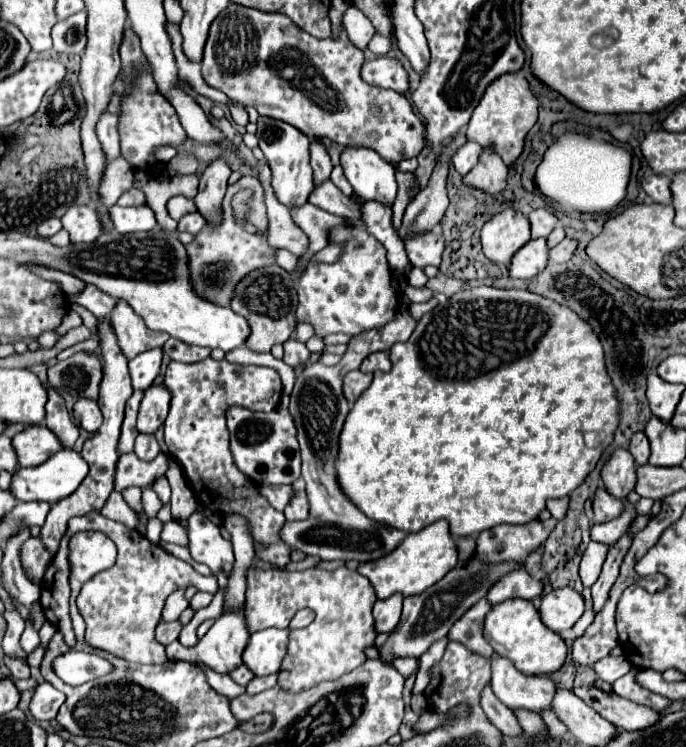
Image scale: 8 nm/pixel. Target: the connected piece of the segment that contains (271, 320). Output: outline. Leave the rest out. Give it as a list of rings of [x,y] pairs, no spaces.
[[[277,264],[257,268],[239,280],[229,306],[237,314],[243,314],[249,328],[251,328],[251,334],[245,342],[245,346],[249,350],[269,352],[275,344],[283,344],[291,338],[291,332],[297,326],[297,322],[295,322],[295,296],[297,296],[297,290],[295,290],[293,276]]]

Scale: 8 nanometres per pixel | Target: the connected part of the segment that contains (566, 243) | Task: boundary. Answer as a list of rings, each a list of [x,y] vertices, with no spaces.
[[[565,238],[565,240],[559,242],[555,248],[549,250],[549,260],[551,260],[551,262],[567,262],[567,260],[573,256],[573,250],[575,250],[575,248],[577,248],[577,242]]]

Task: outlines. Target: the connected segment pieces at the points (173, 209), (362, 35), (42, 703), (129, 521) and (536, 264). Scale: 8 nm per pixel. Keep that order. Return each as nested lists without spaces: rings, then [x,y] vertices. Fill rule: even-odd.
[[[173,196],[169,202],[167,202],[167,210],[169,210],[169,216],[173,220],[179,220],[181,216],[185,216],[187,212],[195,212],[195,202],[191,198],[185,198],[185,196]]]
[[[351,6],[345,16],[343,16],[343,26],[349,32],[353,44],[357,44],[357,48],[367,50],[367,44],[371,42],[371,38],[375,36],[375,26],[371,24],[371,20],[355,6]]]
[[[43,682],[41,686],[35,688],[35,694],[33,694],[31,704],[29,704],[29,710],[31,710],[33,718],[39,720],[39,722],[53,720],[63,702],[65,702],[63,692],[55,690],[49,682]]]
[[[111,492],[107,504],[101,508],[101,514],[105,518],[125,524],[127,528],[137,528],[141,524],[141,514],[137,514],[133,508],[129,508],[119,492]]]
[[[543,238],[529,240],[509,264],[509,276],[511,278],[533,278],[547,266],[547,242]]]

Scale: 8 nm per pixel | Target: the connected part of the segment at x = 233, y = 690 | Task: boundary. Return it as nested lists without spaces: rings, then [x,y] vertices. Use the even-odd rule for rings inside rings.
[[[205,668],[207,672],[207,682],[211,684],[211,688],[215,688],[219,694],[227,696],[227,698],[237,698],[241,694],[245,694],[245,688],[235,684],[229,676],[215,676],[215,672],[211,672],[209,668]]]

